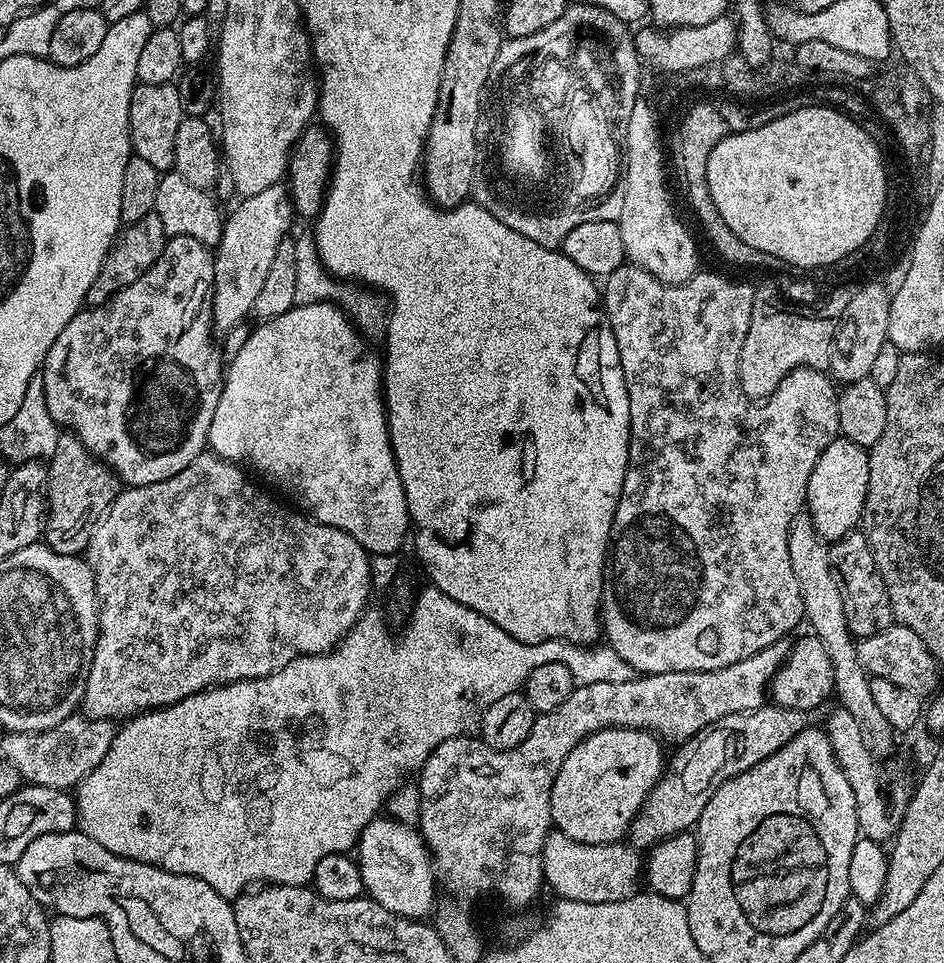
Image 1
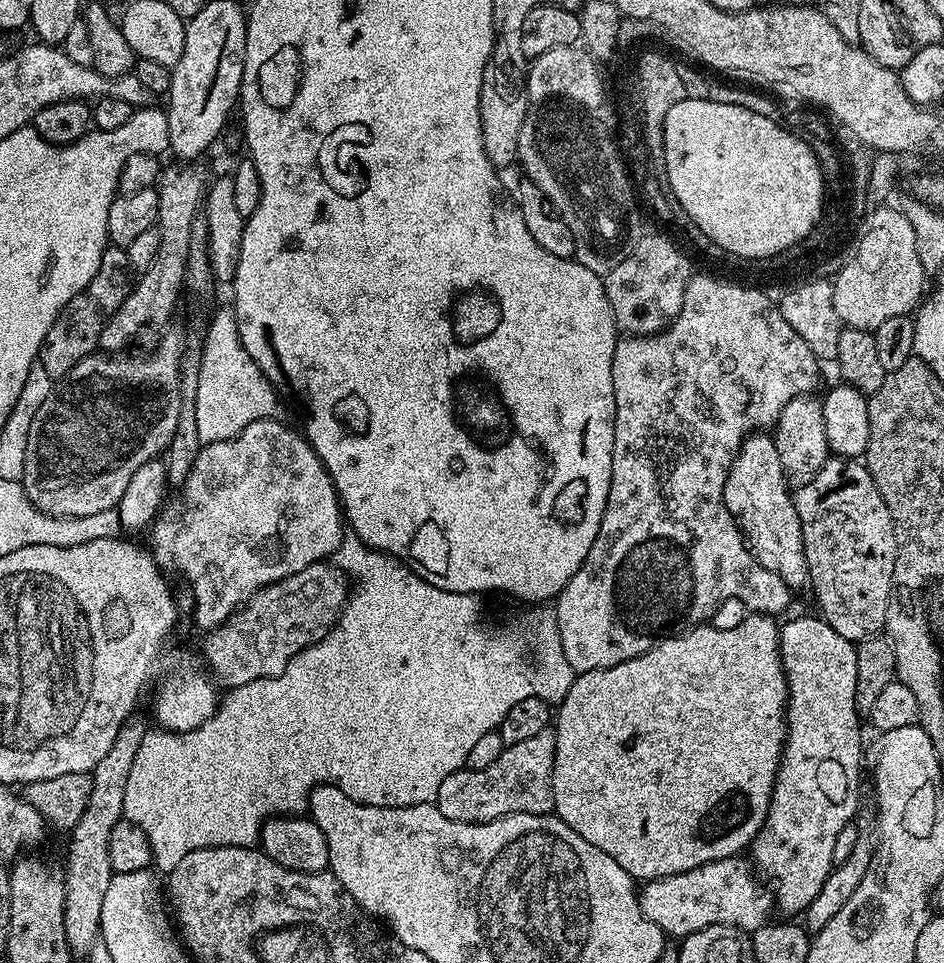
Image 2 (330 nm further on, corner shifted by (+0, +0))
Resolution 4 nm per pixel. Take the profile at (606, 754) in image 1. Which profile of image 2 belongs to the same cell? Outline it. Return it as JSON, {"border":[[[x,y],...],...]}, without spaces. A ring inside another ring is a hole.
{"border":[[[748,614],[745,617],[741,624],[733,628],[697,626],[687,629],[653,643],[638,658],[630,658],[618,666],[579,673],[573,679],[566,698],[555,709],[556,749],[552,771],[552,806],[555,815],[566,822],[574,834],[582,834],[590,846],[598,846],[602,854],[610,854],[610,858],[614,858],[614,862],[618,862],[618,866],[622,866],[622,870],[630,873],[637,882],[686,874],[686,870],[706,866],[706,862],[740,856],[743,848],[745,851],[751,845],[752,839],[766,822],[776,775],[780,769],[780,756],[784,752],[788,683],[780,661],[780,630],[777,621],[763,614]]]}

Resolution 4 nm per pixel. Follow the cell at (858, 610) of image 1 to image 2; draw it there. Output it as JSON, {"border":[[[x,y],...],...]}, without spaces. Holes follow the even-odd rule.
{"border":[[[832,456],[818,471],[812,473],[811,477],[803,481],[804,484],[800,489],[795,489],[794,499],[796,509],[798,510],[798,518],[802,526],[802,534],[804,535],[804,549],[806,550],[806,562],[808,563],[808,582],[810,592],[816,595],[816,604],[819,615],[834,630],[838,630],[838,634],[842,634],[842,638],[853,642],[869,640],[871,636],[883,633],[888,623],[888,614],[892,607],[894,599],[894,566],[896,565],[896,532],[892,528],[892,519],[890,518],[890,510],[886,506],[886,502],[882,502],[882,494],[878,494],[878,486],[874,486],[874,478],[868,473],[867,467],[859,459],[845,458],[842,456]]]}

